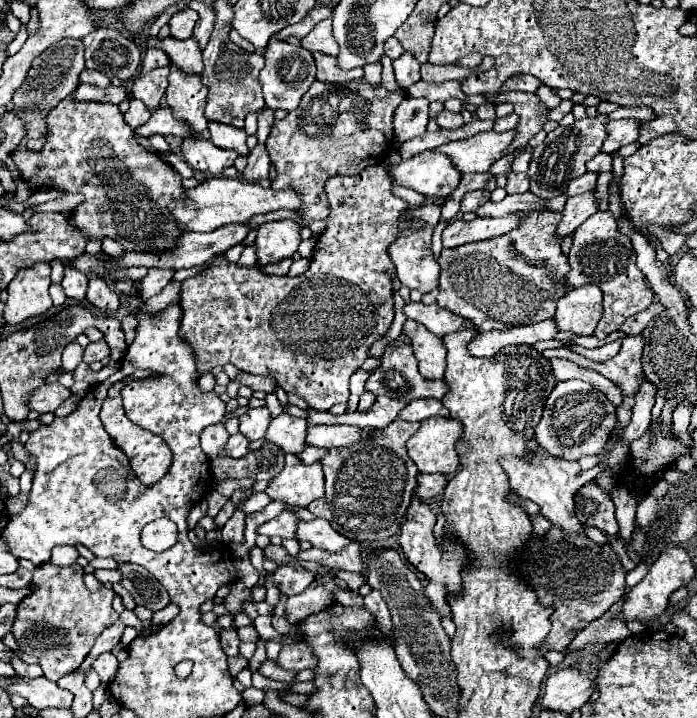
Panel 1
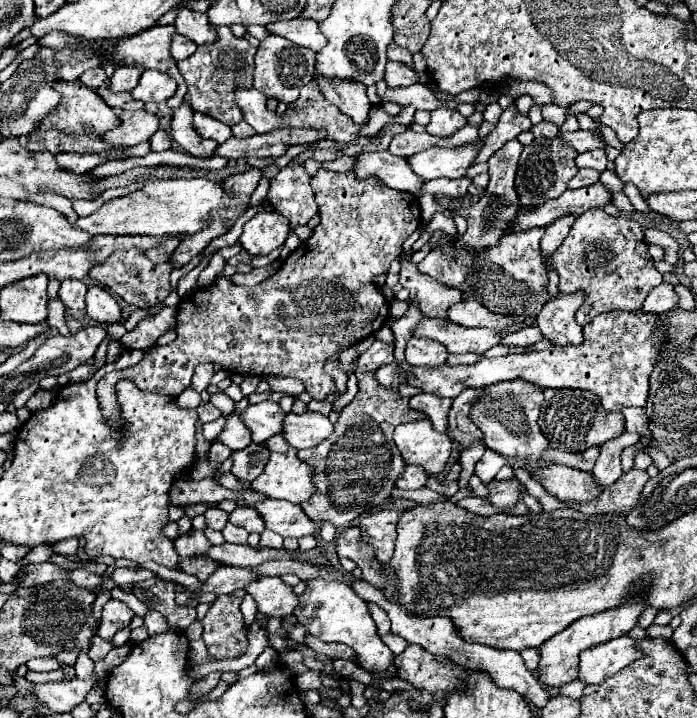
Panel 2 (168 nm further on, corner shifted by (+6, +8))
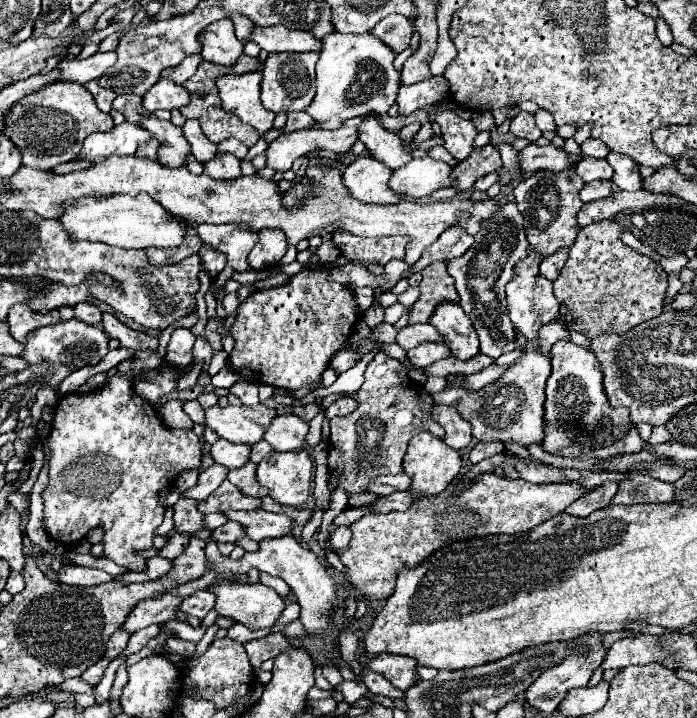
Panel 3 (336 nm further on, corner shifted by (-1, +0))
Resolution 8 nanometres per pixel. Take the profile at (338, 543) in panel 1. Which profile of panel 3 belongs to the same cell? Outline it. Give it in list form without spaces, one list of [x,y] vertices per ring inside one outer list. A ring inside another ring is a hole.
[[[227,510],[229,520],[235,520],[247,528],[247,536],[261,542],[265,538],[283,538],[293,534],[293,520],[287,514],[267,510]]]

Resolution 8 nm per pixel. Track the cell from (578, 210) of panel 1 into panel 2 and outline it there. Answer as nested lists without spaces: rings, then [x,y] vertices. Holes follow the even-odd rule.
[[[564,216],[564,218],[556,220],[554,224],[546,226],[546,234],[542,236],[542,242],[540,242],[540,250],[544,252],[546,258],[552,256],[560,248],[560,244],[564,242],[564,238],[570,232],[570,226],[574,224],[574,220],[576,220],[574,216]]]

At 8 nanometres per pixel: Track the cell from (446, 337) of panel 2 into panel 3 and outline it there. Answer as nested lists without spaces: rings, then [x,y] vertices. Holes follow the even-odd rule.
[[[413,324],[413,326],[405,326],[399,334],[397,334],[397,344],[403,350],[411,350],[423,342],[445,342],[443,336],[439,334],[437,328],[433,328],[431,324]]]

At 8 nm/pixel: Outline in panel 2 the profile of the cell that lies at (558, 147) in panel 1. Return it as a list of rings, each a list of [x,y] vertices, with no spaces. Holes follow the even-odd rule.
[[[534,138],[534,142],[522,150],[520,164],[516,170],[516,192],[520,200],[518,208],[536,208],[536,204],[544,204],[544,200],[558,198],[578,172],[574,158],[576,152],[570,150],[566,144],[562,144],[562,140]]]

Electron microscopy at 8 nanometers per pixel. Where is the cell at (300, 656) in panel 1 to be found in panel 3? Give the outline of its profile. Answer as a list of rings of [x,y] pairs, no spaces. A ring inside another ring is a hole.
[[[377,654],[377,656],[359,656],[359,664],[367,670],[373,670],[381,676],[385,676],[395,688],[407,690],[411,684],[415,684],[417,670],[415,660],[409,656],[397,656],[397,654]]]

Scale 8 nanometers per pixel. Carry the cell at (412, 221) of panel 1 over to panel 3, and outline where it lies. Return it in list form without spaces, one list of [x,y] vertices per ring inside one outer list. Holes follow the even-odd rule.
[[[441,302],[435,306],[429,324],[447,336],[451,354],[459,360],[469,360],[479,352],[479,340],[469,316],[457,302]]]

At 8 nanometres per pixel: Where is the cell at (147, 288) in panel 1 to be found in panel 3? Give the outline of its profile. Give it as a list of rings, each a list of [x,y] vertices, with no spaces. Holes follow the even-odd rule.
[[[199,224],[197,232],[207,246],[227,254],[235,272],[249,270],[247,256],[257,244],[257,232],[241,224]]]

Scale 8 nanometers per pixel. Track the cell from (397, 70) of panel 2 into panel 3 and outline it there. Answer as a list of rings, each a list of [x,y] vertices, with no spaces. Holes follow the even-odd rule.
[[[433,76],[429,80],[405,86],[401,84],[399,94],[397,94],[397,104],[399,104],[399,114],[407,116],[413,114],[425,106],[431,106],[443,98],[447,98],[447,80],[443,76]]]

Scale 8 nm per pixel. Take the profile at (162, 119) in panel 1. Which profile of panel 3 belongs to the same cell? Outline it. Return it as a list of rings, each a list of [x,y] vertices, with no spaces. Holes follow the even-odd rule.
[[[131,122],[115,126],[111,132],[97,132],[85,138],[79,158],[103,162],[109,156],[133,156],[141,142],[149,142],[153,134]]]

